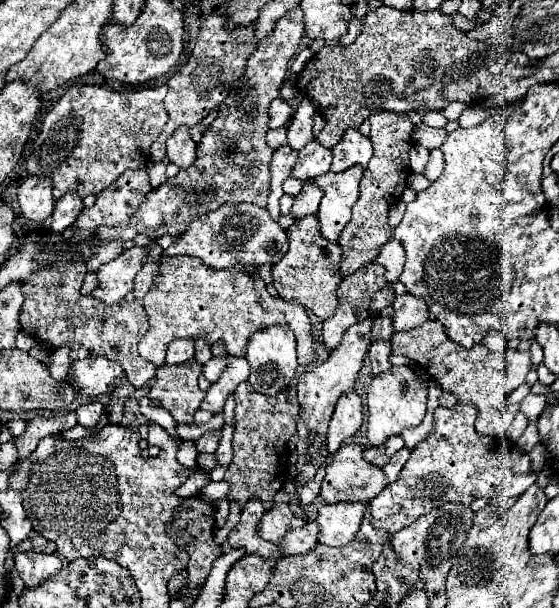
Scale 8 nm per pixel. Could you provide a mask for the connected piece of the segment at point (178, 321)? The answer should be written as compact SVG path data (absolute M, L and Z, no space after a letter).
M162 257L156 287L146 293L142 305L150 317L150 329L140 339L138 351L146 361L156 363L156 367L166 361L168 343L176 339L206 339L208 345L222 343L226 345L226 351L230 355L244 357L248 339L256 331L268 329L272 325L288 325L292 329L300 349L298 363L302 367L316 359L306 309L298 303L288 303L280 297L270 297L264 281L258 275L256 265L238 263L236 267L216 271L204 265L197 257Z

